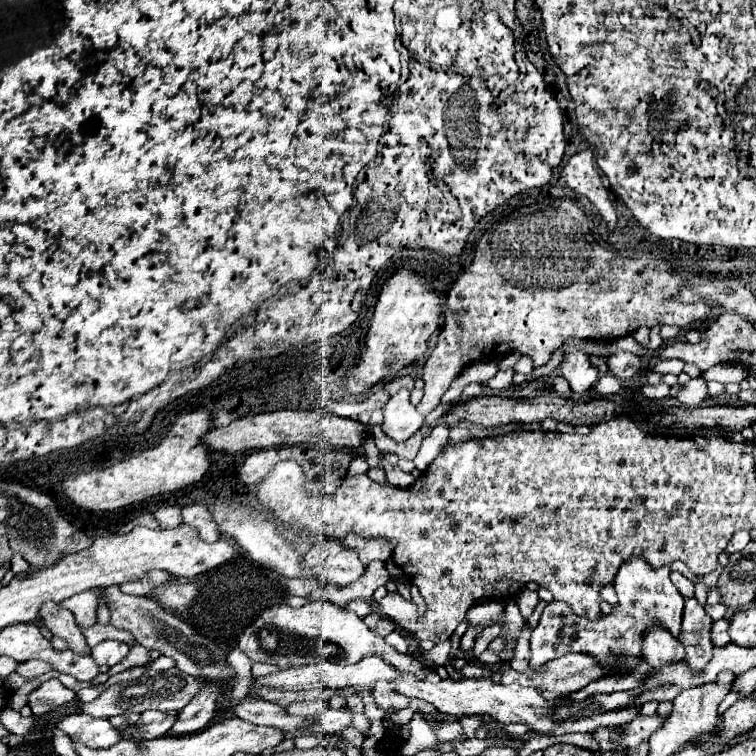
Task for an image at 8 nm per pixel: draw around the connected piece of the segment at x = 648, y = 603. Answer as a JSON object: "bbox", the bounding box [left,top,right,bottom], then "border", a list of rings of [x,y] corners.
{"bbox":[531,556,683,672],"border":[[[631,556],[631,560],[619,568],[613,582],[619,602],[611,614],[601,614],[599,620],[577,616],[565,602],[549,602],[531,634],[531,668],[539,668],[547,660],[569,652],[591,652],[603,668],[613,668],[613,672],[633,670],[641,656],[641,634],[649,624],[661,624],[673,636],[679,636],[683,596],[679,596],[679,590],[671,584],[669,572],[669,566],[653,568],[643,556]]]}

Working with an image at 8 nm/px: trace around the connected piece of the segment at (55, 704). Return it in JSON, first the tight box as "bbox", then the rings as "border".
{"bbox":[27,678,77,714],"border":[[[51,678],[47,682],[43,682],[37,690],[33,690],[27,696],[27,704],[33,710],[33,714],[45,714],[49,710],[55,710],[67,702],[77,700],[75,692],[65,688],[57,678]]]}

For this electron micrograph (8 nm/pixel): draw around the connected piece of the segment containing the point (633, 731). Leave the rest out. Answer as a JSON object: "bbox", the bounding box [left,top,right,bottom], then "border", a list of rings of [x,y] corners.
{"bbox":[619,714,667,748],"border":[[[653,714],[653,716],[637,716],[633,722],[619,726],[623,730],[623,738],[619,740],[619,744],[627,744],[627,746],[635,748],[641,742],[649,740],[649,736],[655,730],[659,730],[665,722],[667,722],[667,716],[659,716],[659,714]]]}

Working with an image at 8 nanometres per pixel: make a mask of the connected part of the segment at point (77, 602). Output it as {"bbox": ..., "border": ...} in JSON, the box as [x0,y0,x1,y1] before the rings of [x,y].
{"bbox":[61,588,99,628],"border":[[[97,588],[73,594],[71,598],[67,598],[67,600],[61,602],[63,608],[67,608],[67,610],[73,612],[73,616],[75,616],[75,620],[77,620],[77,624],[81,628],[87,628],[87,624],[95,622],[97,604],[99,604],[99,590]]]}

